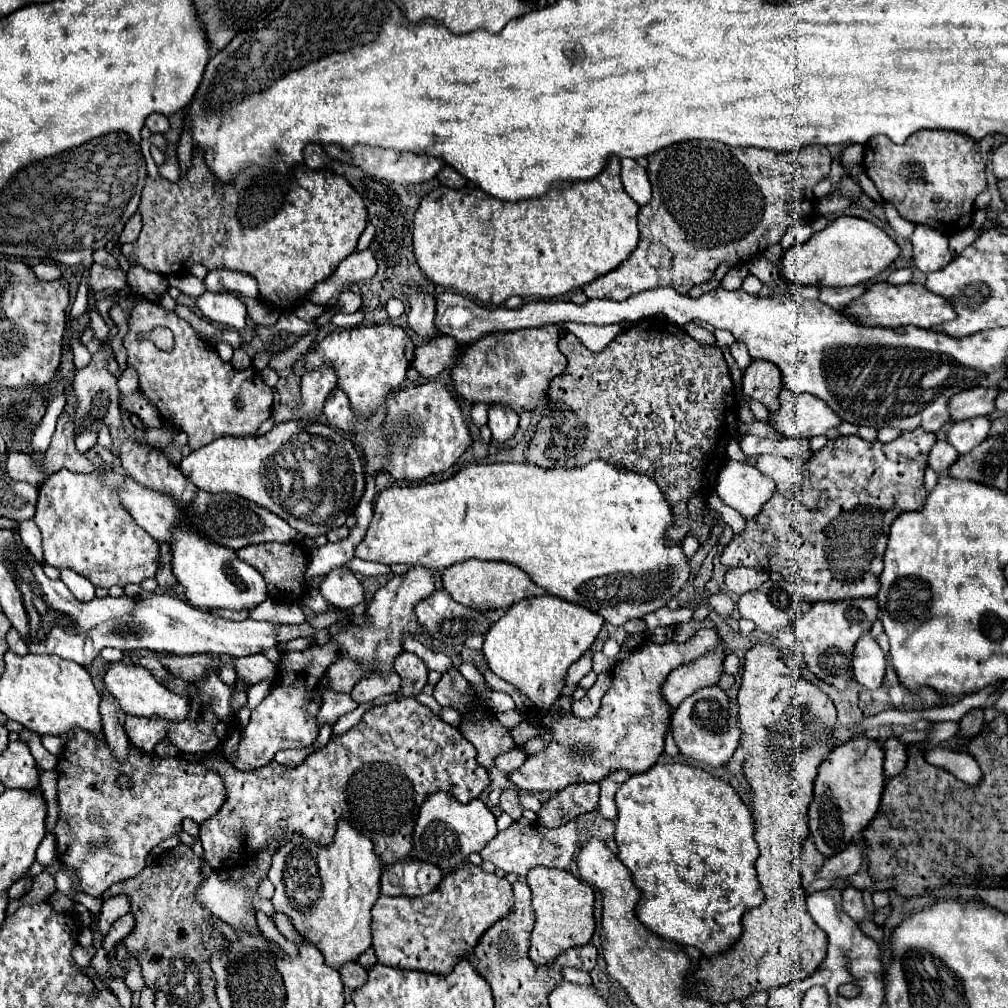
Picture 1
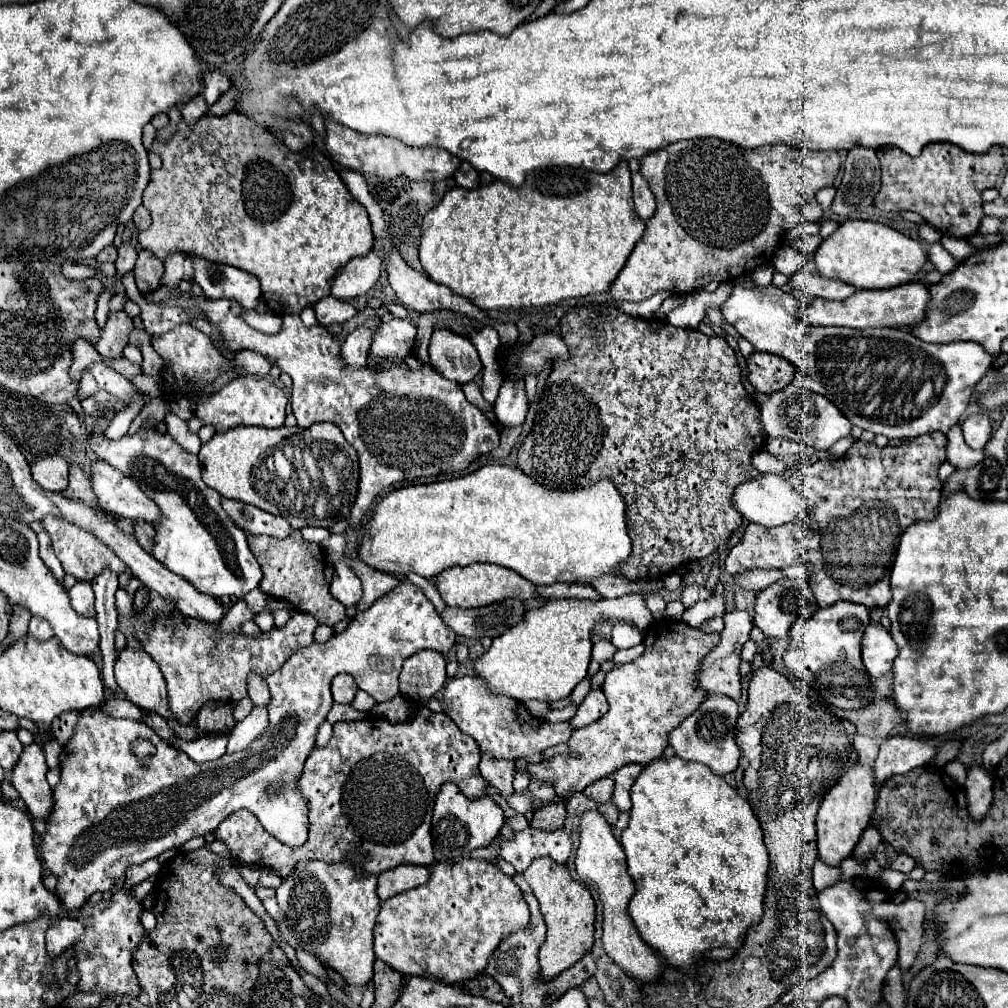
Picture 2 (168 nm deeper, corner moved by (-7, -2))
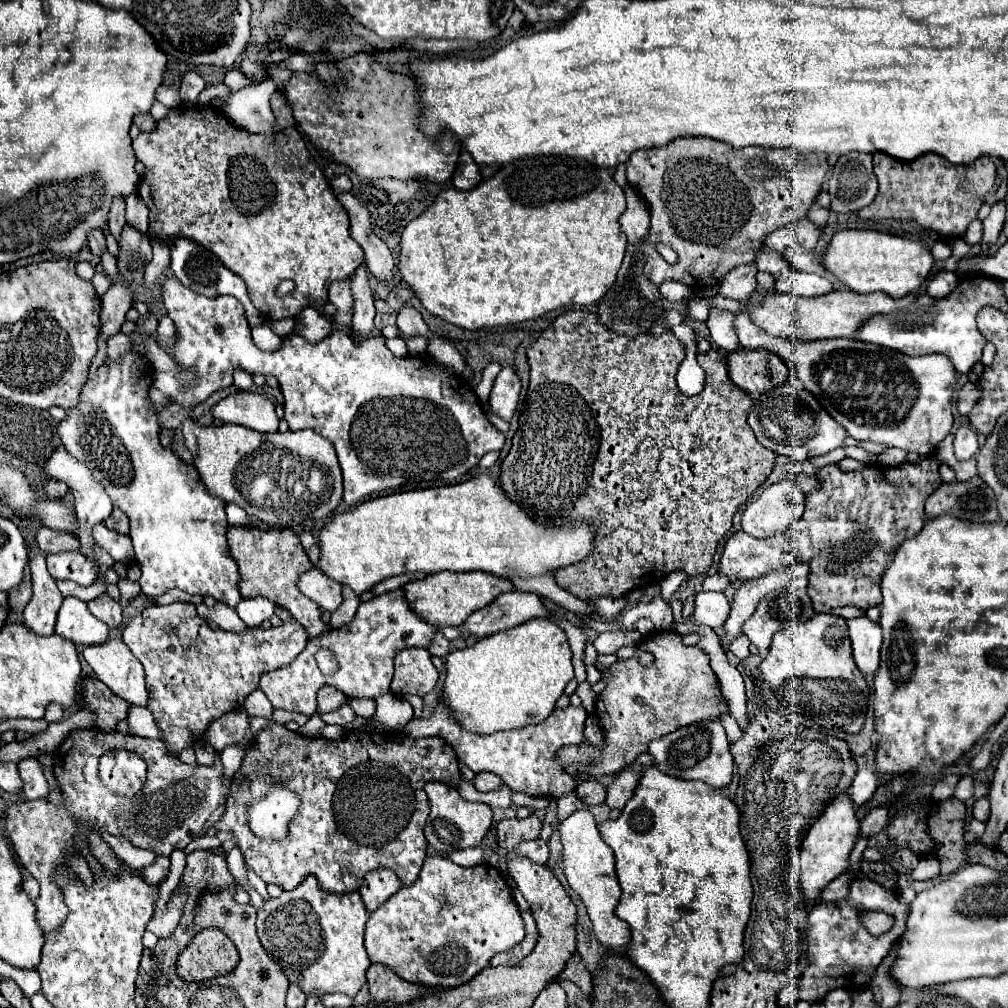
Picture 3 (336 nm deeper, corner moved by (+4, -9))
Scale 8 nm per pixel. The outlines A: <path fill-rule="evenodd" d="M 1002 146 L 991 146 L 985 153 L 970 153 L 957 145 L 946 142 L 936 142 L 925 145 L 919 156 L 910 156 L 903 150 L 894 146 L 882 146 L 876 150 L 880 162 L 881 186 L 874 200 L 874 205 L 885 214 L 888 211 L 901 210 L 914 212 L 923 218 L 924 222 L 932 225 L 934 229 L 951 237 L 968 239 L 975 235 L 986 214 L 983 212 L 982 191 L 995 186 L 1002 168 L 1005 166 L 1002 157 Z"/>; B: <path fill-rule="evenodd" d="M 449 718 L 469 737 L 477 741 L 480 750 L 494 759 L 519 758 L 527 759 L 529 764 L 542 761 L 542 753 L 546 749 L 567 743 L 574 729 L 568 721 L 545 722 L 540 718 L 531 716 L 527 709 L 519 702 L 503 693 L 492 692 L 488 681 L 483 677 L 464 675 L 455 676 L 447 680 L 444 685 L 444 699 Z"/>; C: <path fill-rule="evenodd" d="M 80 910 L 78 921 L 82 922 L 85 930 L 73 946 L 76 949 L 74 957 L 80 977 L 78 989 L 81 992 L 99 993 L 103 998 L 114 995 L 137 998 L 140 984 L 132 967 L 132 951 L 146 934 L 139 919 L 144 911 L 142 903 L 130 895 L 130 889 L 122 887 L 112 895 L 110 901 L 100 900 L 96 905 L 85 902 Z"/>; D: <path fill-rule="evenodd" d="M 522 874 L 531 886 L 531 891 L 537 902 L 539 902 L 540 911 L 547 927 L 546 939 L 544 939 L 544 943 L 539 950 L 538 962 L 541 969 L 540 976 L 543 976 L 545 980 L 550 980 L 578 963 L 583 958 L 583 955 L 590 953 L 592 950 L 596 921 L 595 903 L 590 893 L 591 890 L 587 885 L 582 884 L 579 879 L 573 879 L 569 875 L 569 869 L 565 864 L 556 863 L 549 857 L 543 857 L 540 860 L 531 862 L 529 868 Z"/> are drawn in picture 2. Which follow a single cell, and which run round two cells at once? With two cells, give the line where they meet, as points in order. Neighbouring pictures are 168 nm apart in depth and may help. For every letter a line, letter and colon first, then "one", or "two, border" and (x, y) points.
A: one
B: one
C: one
D: one

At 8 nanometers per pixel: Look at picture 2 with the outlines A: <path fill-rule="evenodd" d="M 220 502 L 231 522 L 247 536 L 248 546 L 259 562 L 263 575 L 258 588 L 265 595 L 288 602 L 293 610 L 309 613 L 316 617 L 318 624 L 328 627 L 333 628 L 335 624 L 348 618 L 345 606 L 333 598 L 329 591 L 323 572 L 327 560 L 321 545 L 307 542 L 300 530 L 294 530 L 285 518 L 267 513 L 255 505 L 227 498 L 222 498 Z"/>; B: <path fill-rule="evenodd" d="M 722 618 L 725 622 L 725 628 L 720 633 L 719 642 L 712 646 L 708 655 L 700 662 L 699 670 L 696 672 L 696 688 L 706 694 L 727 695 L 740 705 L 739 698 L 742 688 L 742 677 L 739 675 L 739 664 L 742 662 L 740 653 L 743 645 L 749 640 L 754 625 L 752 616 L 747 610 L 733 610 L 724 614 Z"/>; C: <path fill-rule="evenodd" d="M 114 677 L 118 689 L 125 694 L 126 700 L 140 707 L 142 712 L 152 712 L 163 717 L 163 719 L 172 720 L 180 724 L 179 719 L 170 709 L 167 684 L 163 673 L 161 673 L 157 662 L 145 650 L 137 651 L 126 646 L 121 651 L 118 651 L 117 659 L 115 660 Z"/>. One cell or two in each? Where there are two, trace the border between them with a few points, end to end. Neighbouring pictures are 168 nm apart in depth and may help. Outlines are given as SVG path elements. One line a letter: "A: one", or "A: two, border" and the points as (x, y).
A: two, border (294, 530), (288, 536), (280, 539), (262, 534), (247, 536)
B: one
C: one

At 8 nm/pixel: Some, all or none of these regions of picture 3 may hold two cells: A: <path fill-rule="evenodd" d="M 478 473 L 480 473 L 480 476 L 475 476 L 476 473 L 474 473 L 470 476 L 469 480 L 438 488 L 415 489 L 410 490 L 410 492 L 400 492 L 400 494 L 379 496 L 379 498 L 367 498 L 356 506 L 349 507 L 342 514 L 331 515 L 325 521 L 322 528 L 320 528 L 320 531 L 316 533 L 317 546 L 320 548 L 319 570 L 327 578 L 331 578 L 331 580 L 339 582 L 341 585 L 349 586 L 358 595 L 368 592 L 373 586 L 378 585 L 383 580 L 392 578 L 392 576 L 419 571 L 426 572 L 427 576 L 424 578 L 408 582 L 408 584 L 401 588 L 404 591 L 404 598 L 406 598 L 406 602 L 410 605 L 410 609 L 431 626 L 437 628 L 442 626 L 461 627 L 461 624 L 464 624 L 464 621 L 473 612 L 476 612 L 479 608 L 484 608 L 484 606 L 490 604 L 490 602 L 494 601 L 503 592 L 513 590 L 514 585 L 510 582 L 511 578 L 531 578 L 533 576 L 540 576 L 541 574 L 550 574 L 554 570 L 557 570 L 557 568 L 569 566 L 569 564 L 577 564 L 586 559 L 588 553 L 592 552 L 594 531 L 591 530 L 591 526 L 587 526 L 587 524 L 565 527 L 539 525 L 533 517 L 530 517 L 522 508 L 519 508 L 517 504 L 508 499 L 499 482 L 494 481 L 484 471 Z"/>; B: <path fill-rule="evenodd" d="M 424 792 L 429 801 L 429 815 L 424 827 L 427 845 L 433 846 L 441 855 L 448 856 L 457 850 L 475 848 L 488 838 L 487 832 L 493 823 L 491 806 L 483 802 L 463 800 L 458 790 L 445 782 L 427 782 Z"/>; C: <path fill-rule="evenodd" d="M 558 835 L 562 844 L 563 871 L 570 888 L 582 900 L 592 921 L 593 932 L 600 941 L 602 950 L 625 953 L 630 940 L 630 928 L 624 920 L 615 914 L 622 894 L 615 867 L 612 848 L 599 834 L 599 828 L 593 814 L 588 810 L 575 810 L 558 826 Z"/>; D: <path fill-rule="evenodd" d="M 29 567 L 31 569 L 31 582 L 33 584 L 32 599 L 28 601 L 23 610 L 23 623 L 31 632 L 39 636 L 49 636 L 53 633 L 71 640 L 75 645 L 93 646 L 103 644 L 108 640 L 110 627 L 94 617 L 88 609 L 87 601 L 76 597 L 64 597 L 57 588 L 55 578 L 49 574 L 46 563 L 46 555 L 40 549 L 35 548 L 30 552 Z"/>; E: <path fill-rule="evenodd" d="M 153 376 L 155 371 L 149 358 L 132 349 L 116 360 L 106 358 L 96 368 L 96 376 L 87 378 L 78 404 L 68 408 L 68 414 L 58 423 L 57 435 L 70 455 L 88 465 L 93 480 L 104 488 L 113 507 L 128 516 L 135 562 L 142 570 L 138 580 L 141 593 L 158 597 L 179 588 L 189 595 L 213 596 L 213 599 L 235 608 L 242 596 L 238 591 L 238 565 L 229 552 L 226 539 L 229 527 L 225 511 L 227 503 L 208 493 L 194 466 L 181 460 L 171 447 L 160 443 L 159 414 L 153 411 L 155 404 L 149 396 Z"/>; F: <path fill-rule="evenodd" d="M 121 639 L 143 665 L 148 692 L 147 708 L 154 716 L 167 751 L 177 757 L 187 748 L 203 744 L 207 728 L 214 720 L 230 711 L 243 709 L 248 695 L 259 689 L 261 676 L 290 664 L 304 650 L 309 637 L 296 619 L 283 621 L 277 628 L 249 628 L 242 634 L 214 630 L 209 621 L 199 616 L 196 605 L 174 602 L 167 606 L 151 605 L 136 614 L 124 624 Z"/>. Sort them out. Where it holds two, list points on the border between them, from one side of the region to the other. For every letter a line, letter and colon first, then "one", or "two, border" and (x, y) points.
A: two, border (427, 575), (442, 570), (456, 572), (483, 570), (509, 579)
B: one
C: one
D: two, border (64, 597), (57, 610), (53, 627), (54, 632)
E: one
F: one

